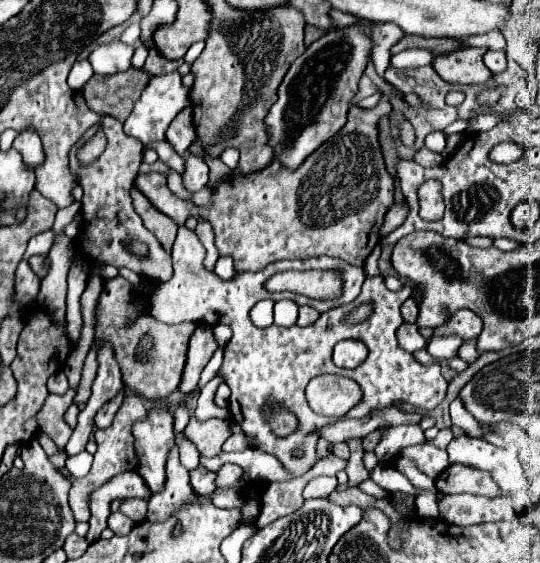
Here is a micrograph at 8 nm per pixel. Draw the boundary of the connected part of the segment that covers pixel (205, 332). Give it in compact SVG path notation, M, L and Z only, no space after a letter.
M199 323L199 327L195 329L195 333L189 341L187 363L179 385L181 392L188 394L197 387L203 367L207 365L207 361L213 357L213 353L217 349L219 349L219 345L213 335L213 327L207 323Z

